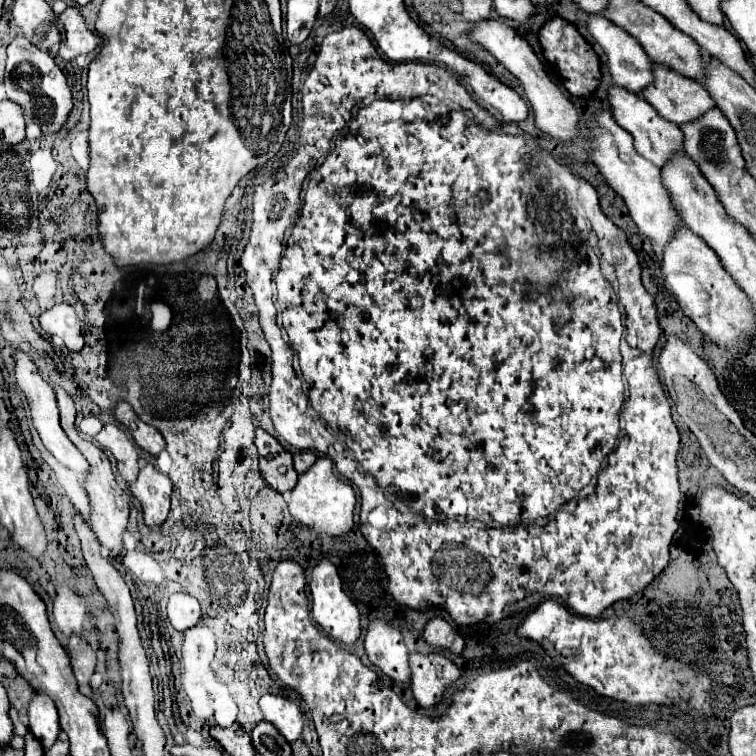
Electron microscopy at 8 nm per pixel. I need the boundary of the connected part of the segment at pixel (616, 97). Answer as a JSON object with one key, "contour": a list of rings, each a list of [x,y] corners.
{"contour":[[[612,88],[608,94],[610,94],[614,120],[634,136],[634,148],[638,150],[638,154],[642,154],[646,160],[650,160],[658,168],[662,168],[672,158],[676,158],[684,152],[684,134],[682,134],[680,126],[664,120],[644,98],[640,98],[638,94],[632,94],[624,88]]]}

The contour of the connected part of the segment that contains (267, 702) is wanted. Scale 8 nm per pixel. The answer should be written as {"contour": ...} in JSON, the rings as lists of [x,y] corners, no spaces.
{"contour":[[[264,694],[260,698],[260,708],[264,712],[264,720],[274,724],[278,732],[288,740],[294,742],[302,734],[302,712],[300,708],[290,702],[288,698]]]}

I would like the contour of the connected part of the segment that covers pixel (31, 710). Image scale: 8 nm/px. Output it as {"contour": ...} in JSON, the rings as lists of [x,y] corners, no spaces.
{"contour":[[[36,694],[36,698],[28,706],[28,716],[30,716],[30,732],[34,738],[44,746],[52,746],[58,738],[60,724],[58,724],[58,712],[50,696],[46,694]]]}

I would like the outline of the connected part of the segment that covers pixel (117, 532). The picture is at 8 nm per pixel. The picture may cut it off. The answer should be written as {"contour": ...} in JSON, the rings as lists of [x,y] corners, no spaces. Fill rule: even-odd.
{"contour":[[[52,384],[54,390],[56,390],[56,398],[58,398],[58,406],[60,406],[60,422],[62,422],[62,428],[66,432],[66,436],[72,440],[72,444],[80,450],[80,454],[88,460],[90,464],[90,470],[86,474],[86,480],[84,480],[84,490],[86,490],[86,496],[88,496],[88,502],[90,502],[90,518],[92,518],[92,528],[96,530],[96,536],[100,538],[100,542],[112,550],[114,554],[118,554],[122,550],[122,532],[126,530],[126,524],[128,524],[128,508],[130,508],[130,498],[128,494],[118,486],[118,482],[114,480],[114,472],[112,472],[112,466],[110,466],[110,460],[106,458],[106,454],[94,446],[92,442],[84,440],[76,430],[74,430],[74,414],[76,414],[76,408],[74,408],[74,402],[72,398],[56,384]]]}

